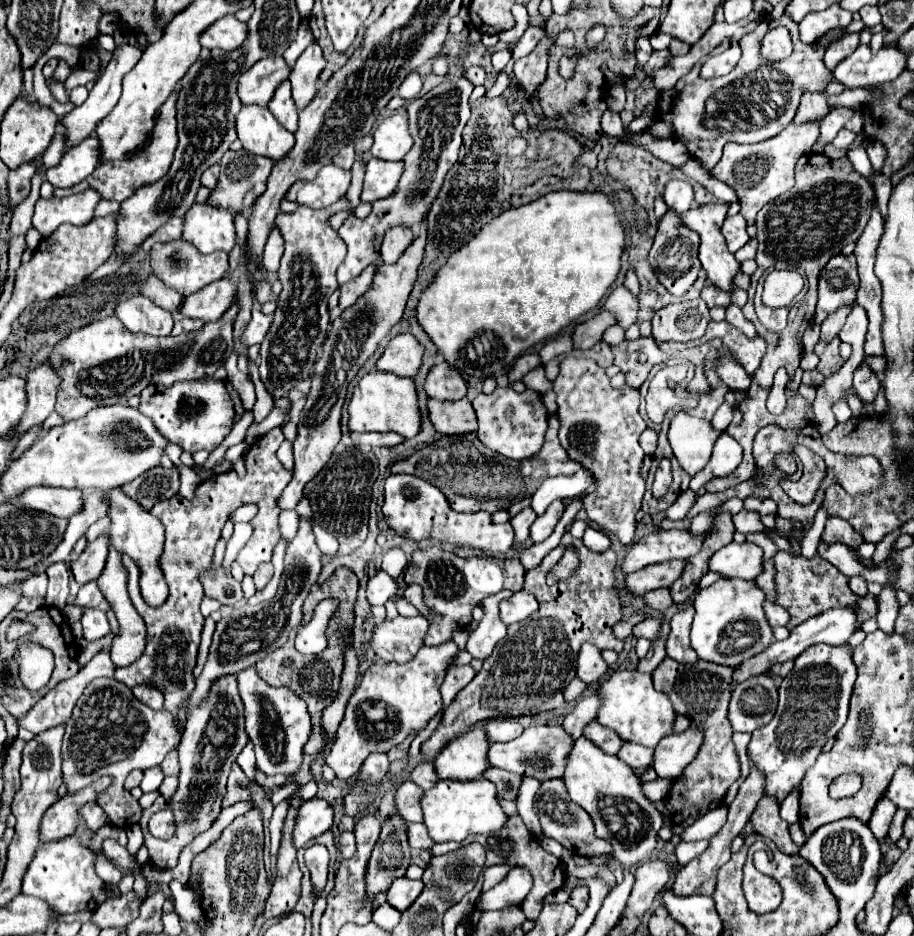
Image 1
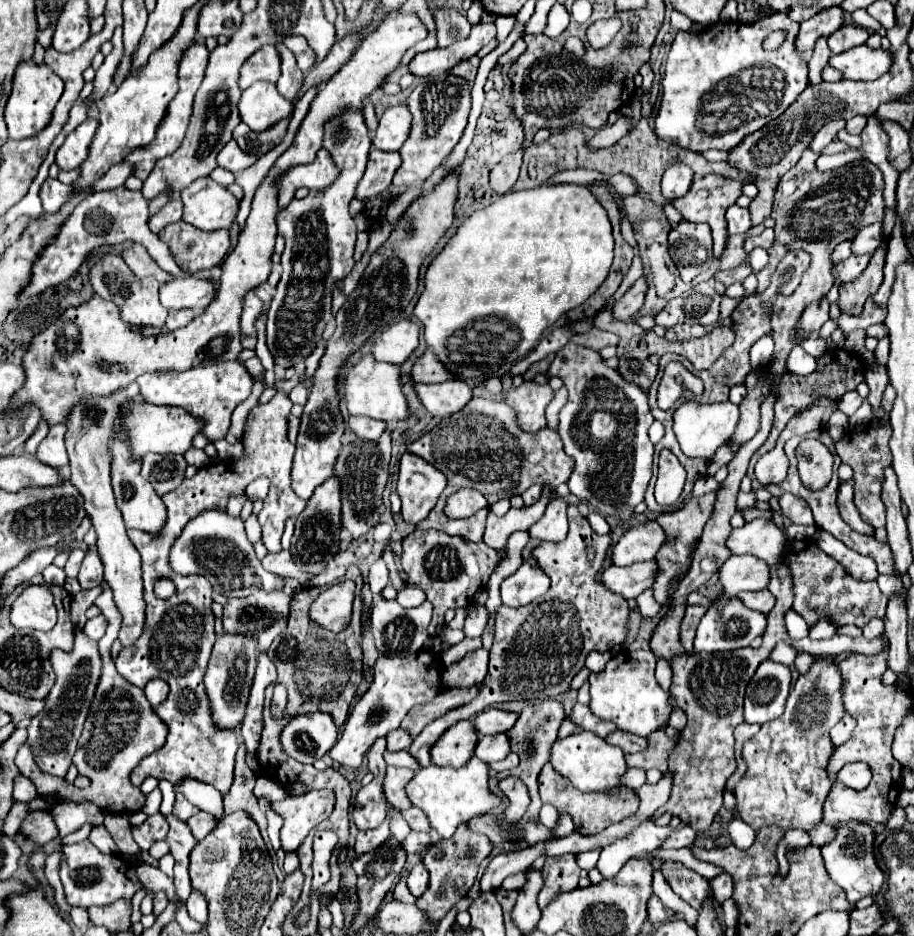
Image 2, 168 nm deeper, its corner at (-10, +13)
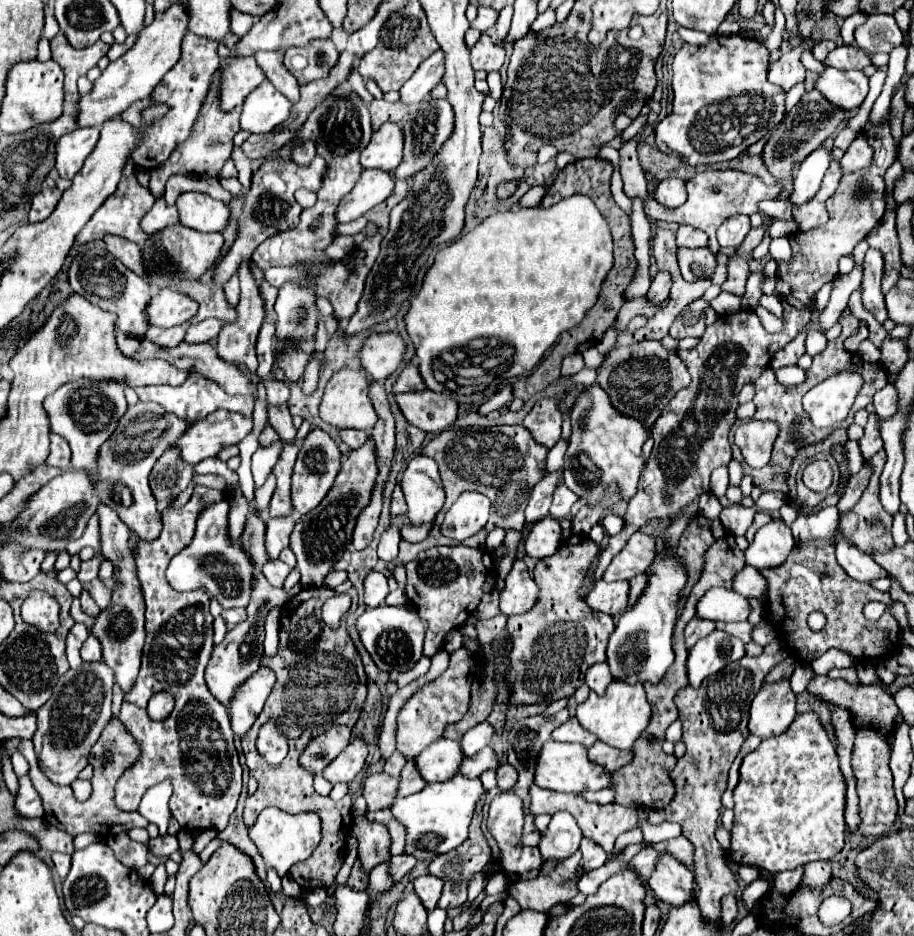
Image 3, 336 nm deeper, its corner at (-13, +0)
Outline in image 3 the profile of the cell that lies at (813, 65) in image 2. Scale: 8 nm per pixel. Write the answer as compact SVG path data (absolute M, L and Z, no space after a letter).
M821 40L819 44L815 44L815 48L813 48L811 52L813 52L813 56L815 56L819 62L823 62L823 60L825 60L825 56L829 54L829 50L833 50L833 48L835 48L835 42Z

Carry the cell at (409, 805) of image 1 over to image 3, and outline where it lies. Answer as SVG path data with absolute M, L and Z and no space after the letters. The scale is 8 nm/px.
M381 772L365 778L363 784L363 796L367 800L367 810L383 810L391 808L397 798L399 780Z

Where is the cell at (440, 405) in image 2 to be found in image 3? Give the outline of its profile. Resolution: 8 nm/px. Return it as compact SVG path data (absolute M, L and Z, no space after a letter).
M409 392L397 394L397 404L409 424L423 428L423 432L441 432L457 420L457 400L437 392Z

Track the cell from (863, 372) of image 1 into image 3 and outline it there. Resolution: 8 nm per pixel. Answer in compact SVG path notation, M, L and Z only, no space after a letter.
M869 414L867 426L865 426L865 434L859 440L861 446L861 454L867 460L869 456L873 456L877 450L883 448L883 440L881 440L881 418L877 414Z

